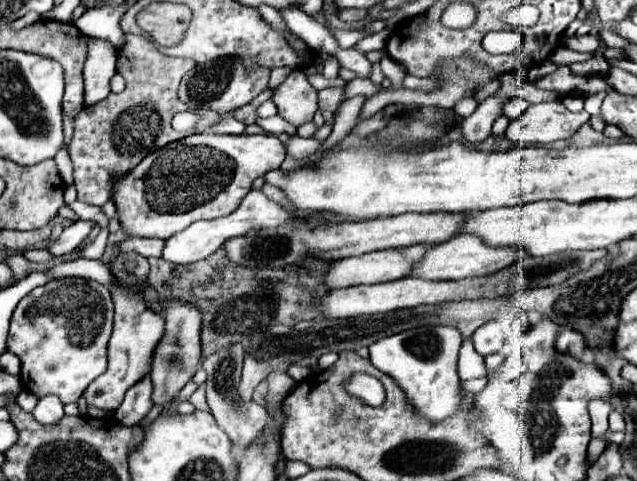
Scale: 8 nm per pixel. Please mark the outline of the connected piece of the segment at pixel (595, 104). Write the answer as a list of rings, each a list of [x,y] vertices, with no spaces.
[[[598,92],[596,96],[590,96],[588,100],[586,100],[586,112],[588,114],[592,114],[592,116],[598,116],[600,114],[600,108],[602,108],[602,100],[606,98],[606,92]]]

